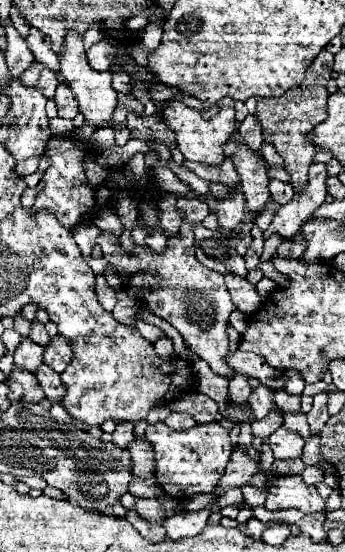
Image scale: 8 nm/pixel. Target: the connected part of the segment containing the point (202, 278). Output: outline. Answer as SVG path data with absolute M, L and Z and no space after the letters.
M180 196L177 202L177 208L180 212L183 212L184 222L176 234L176 238L168 238L168 244L162 252L154 252L152 248L146 248L146 246L138 246L134 244L132 252L126 252L122 242L112 234L112 232L102 232L98 236L98 244L102 246L102 252L104 252L104 260L110 262L112 266L118 268L118 274L126 280L122 280L124 284L124 290L140 304L144 304L152 314L160 316L162 320L166 320L168 324L172 324L180 336L184 338L184 344L194 350L202 360L208 362L208 366L220 374L220 376L226 376L230 374L232 370L228 368L226 364L226 352L228 352L228 340L224 338L226 334L226 324L228 324L228 316L236 310L236 306L232 306L232 300L230 300L230 294L226 290L226 284L224 284L224 276L220 272L214 272L214 270L208 270L204 264L200 264L194 256L194 232L192 232L192 226L194 222L202 222L206 216L208 216L208 206L206 202L202 200L196 200L196 198L184 198Z

